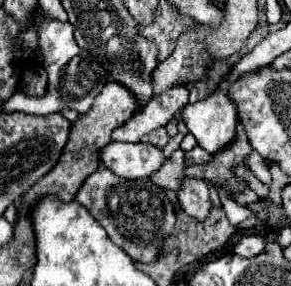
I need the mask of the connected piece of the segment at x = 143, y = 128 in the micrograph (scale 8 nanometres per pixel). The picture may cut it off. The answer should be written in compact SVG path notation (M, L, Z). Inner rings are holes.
M172 87L162 97L152 99L142 111L138 111L128 123L114 131L114 141L140 141L144 135L166 127L166 123L188 105L188 89Z

